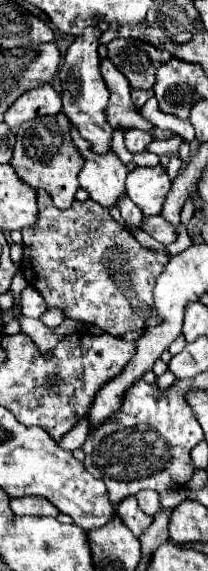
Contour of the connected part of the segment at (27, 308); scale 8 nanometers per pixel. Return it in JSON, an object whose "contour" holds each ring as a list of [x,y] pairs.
{"contour":[[[27,285],[27,287],[21,291],[21,313],[23,313],[25,317],[39,319],[45,311],[47,311],[47,305],[45,305],[41,293],[39,293],[35,287]]]}

